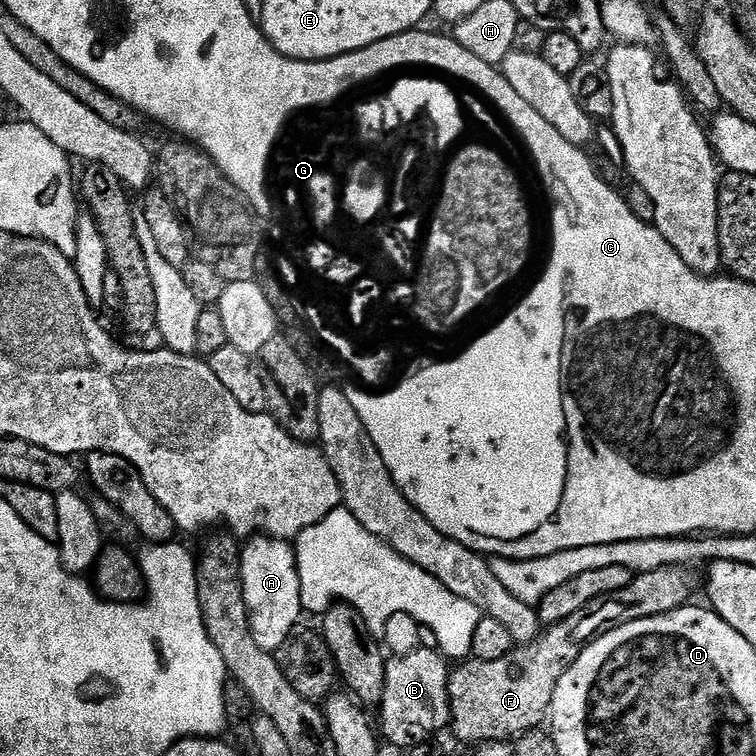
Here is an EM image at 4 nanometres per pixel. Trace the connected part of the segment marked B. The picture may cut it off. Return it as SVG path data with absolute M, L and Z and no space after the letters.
M419 648L414 654L398 656L387 661L384 693L378 705L380 728L401 750L413 747L414 742L424 742L435 732L449 727L452 703L448 693L450 664L439 651Z

